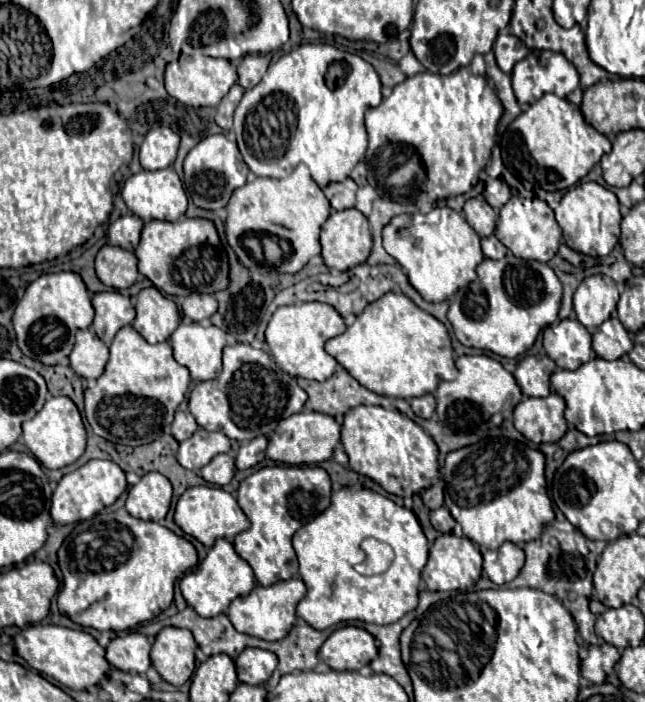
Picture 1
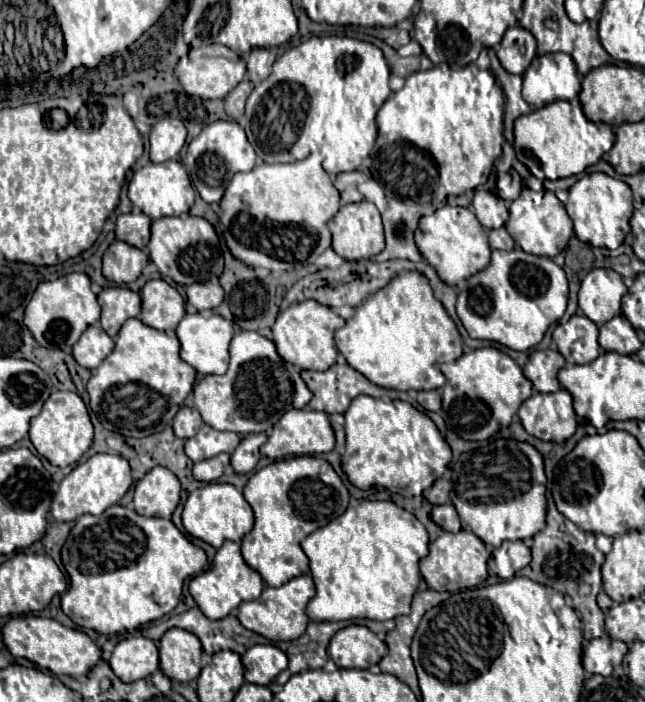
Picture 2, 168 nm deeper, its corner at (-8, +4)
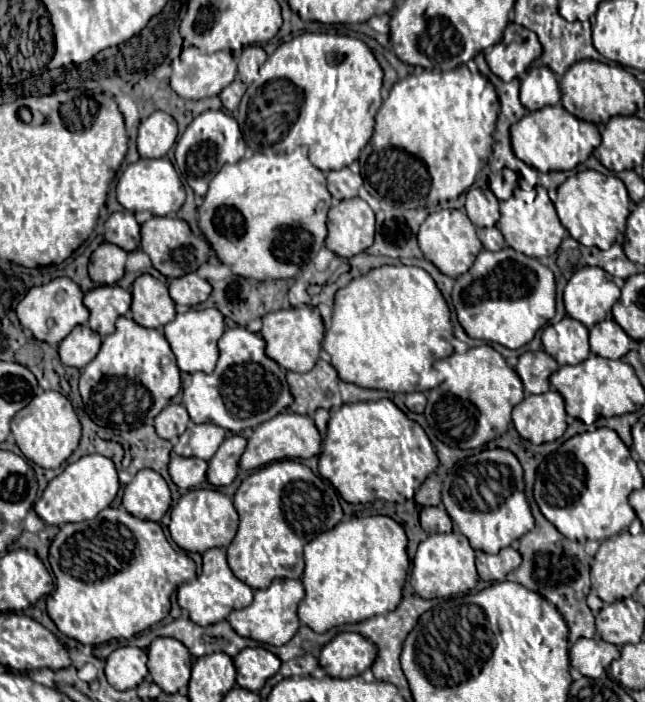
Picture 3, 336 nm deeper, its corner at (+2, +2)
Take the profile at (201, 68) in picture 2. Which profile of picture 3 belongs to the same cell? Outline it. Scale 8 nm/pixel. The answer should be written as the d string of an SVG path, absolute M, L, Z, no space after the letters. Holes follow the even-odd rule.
M189 48L172 62L171 88L185 100L201 100L209 96L217 96L225 86L229 86L237 76L237 62L231 52L205 54L195 48Z

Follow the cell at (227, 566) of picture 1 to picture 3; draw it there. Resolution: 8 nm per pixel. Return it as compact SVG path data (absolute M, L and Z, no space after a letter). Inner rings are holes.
M211 548L203 554L203 570L193 582L185 582L177 588L177 602L189 614L189 618L199 626L209 626L219 620L225 620L231 610L245 608L253 602L253 590L235 578L227 566L225 548Z

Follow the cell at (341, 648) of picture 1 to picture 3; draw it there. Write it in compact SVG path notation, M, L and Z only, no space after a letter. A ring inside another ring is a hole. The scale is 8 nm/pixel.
M341 632L323 646L319 664L333 678L351 678L363 674L375 658L375 646L367 642L361 634Z

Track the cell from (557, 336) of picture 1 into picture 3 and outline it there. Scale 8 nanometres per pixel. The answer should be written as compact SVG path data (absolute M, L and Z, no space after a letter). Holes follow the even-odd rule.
M565 316L557 324L547 325L541 340L543 350L553 356L559 366L579 364L591 354L589 330L570 316Z

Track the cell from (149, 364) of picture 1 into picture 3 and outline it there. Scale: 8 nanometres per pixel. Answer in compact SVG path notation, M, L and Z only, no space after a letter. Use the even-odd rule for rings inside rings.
M127 316L117 320L115 332L103 340L99 354L83 368L79 378L79 392L87 416L95 424L115 430L133 430L143 424L153 424L153 418L169 404L179 388L179 368L165 334L161 330L143 328ZM165 356L171 362L163 366Z

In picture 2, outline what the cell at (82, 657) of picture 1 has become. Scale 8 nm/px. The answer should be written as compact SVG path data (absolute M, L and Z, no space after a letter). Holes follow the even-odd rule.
M15 616L11 618L3 630L3 642L7 646L7 650L13 656L21 656L27 658L29 662L37 664L43 670L53 672L55 676L73 676L73 678L81 678L87 676L89 670L101 660L101 648L81 630L75 628L67 628L63 624L59 624L53 618L41 618L41 616Z

